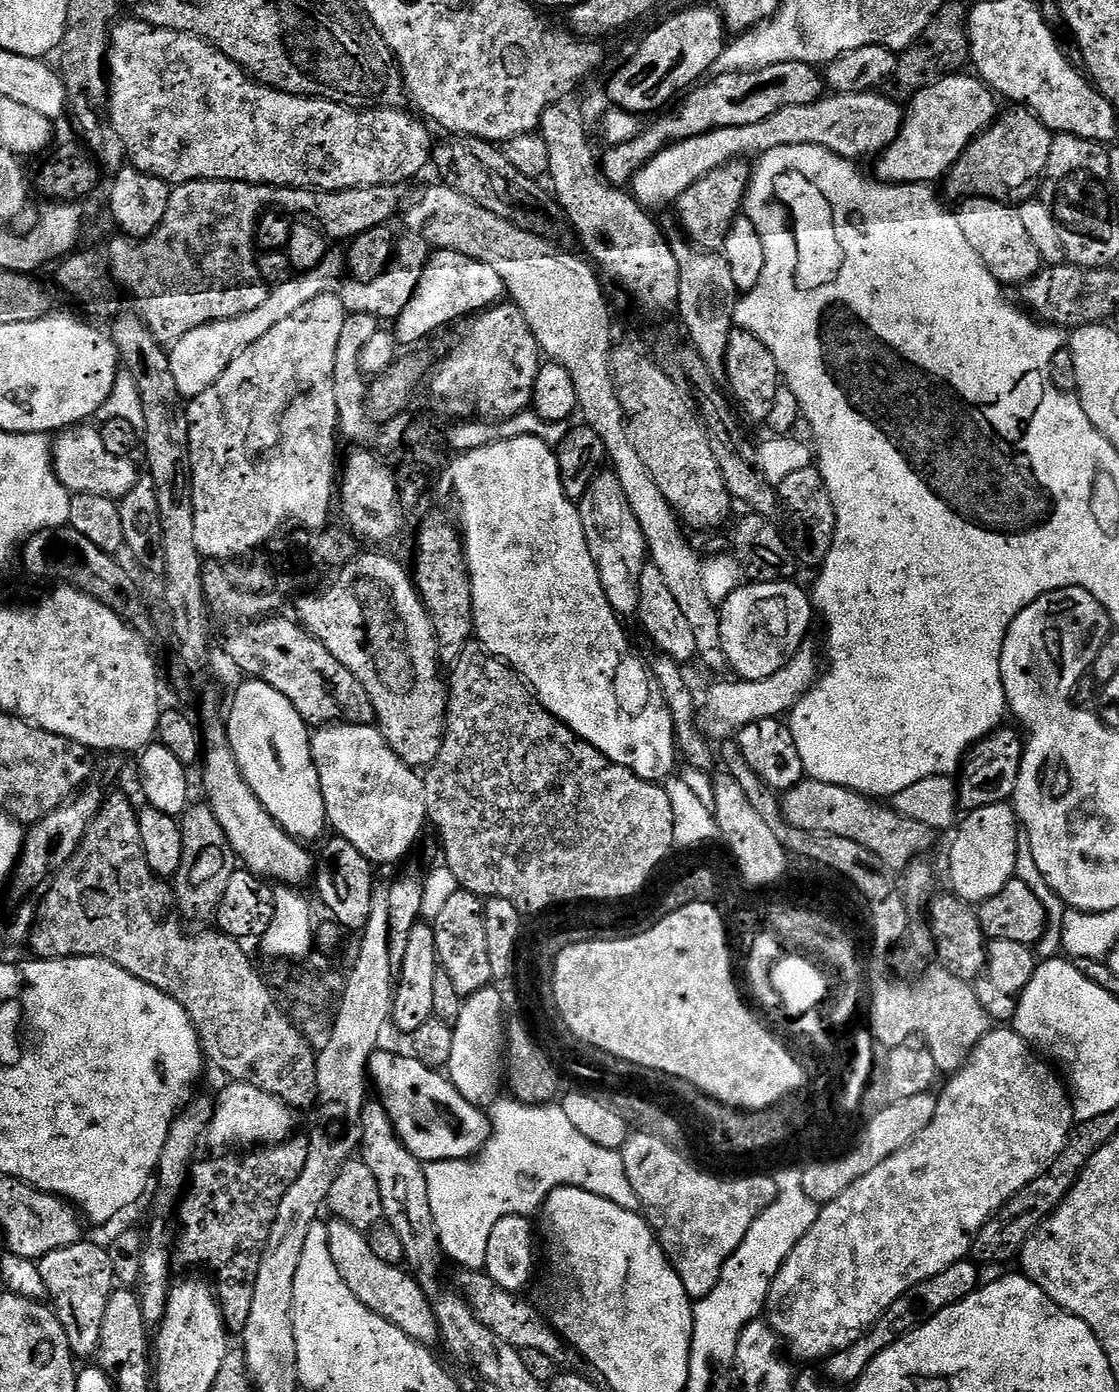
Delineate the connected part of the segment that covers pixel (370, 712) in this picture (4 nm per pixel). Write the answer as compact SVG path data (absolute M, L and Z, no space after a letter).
M269 617L265 622L247 623L247 627L234 631L222 644L223 651L232 658L239 671L266 681L280 692L288 692L288 684L296 684L293 704L309 723L373 723L376 711L372 700L353 672L338 661L325 644L305 631L302 624L295 619L276 617Z

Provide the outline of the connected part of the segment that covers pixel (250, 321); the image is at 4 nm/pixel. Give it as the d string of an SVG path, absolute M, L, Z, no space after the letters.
M326 258L317 268L289 275L287 279L277 283L269 291L266 302L258 306L258 310L252 310L250 314L242 314L238 318L207 323L206 326L190 330L190 333L175 341L168 353L171 373L174 374L175 385L178 386L181 397L193 400L205 393L210 386L216 384L218 378L230 366L230 362L238 358L238 354L242 354L251 344L258 342L258 338L270 334L270 330L274 330L278 322L286 322L290 314L295 314L296 311L302 310L302 306L314 302L314 298L325 295L329 291L327 288L341 279L340 264L332 259Z

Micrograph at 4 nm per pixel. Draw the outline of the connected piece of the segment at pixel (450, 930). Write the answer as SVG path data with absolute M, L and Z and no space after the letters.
M467 890L456 891L443 906L434 923L437 933L437 948L445 973L450 974L451 985L460 984L465 997L489 987L493 983L492 939L488 937L488 909L485 897Z

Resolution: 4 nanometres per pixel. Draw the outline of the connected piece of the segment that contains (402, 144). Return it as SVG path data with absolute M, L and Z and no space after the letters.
M121 19L119 23L111 29L111 49L108 54L107 67L110 69L110 113L111 119L114 121L115 128L118 134L121 135L122 141L128 148L128 155L131 163L140 172L149 172L150 175L158 177L160 180L168 181L169 185L175 186L177 184L189 184L192 180L237 180L238 182L246 182L247 184L270 184L277 188L310 188L319 190L321 192L337 192L338 190L350 190L351 188L365 188L366 186L382 186L383 184L394 184L397 186L404 186L407 180L412 180L420 171L423 170L434 156L434 143L432 144L432 136L428 133L429 125L423 119L415 120L414 117L408 113L408 110L401 110L398 108L370 108L361 110L353 108L347 104L339 104L333 100L321 100L315 96L293 96L290 92L282 92L279 88L271 87L263 82L257 82L250 78L249 73L236 64L225 52L221 52L214 44L208 43L207 40L193 36L191 32L171 32L169 28L157 28L143 19L137 20Z

